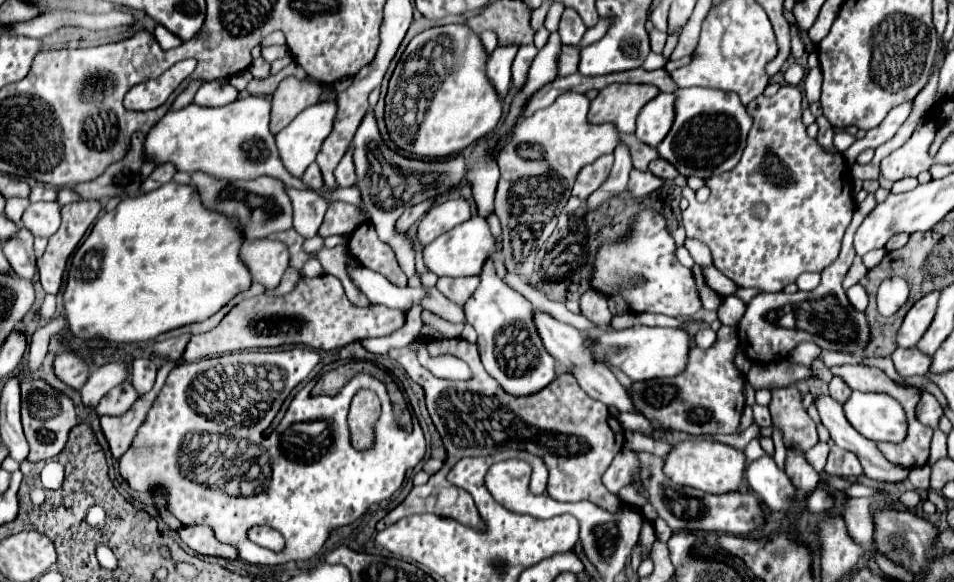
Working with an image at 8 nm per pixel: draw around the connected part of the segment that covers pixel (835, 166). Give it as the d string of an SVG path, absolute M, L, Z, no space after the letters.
M782 85L776 95L760 95L748 103L748 113L754 125L748 133L744 153L734 169L706 179L710 197L706 203L694 199L690 187L682 189L688 199L688 209L682 211L686 237L706 243L714 257L714 267L720 269L740 287L760 287L764 291L782 291L802 273L820 273L840 255L840 245L846 227L856 209L852 191L850 165L842 153L822 147L808 137L802 123L802 93L794 85Z

